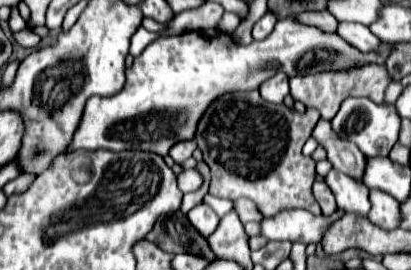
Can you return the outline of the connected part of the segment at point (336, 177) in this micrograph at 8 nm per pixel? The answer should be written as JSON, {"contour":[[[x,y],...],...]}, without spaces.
{"contour":[[[335,169],[329,171],[325,181],[337,199],[337,209],[345,213],[355,213],[361,219],[369,217],[371,201],[369,201],[369,189],[365,187],[365,183],[355,181]]]}

